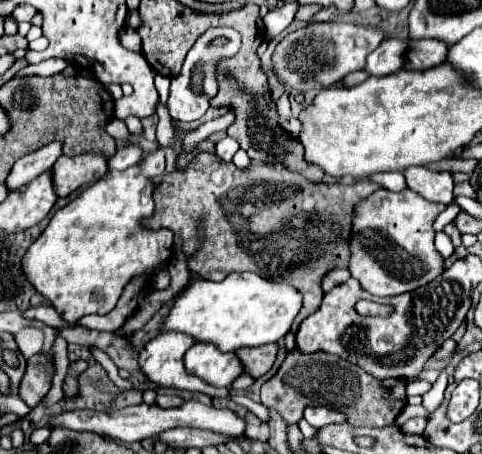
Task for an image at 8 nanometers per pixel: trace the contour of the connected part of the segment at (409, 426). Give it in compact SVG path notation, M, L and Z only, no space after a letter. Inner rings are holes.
M415 416L415 418L411 418L411 420L407 420L405 424L403 424L403 428L401 430L404 433L409 433L413 435L422 435L427 422L425 422L425 418L421 418L421 416Z

